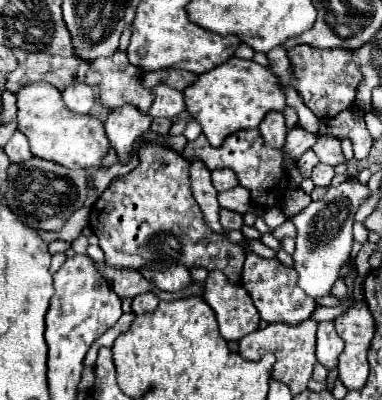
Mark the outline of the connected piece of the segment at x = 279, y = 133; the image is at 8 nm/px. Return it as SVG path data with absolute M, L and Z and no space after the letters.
M268 112L262 120L262 124L258 126L258 130L260 130L262 138L266 140L266 144L270 144L272 148L282 148L286 132L288 132L282 112Z

